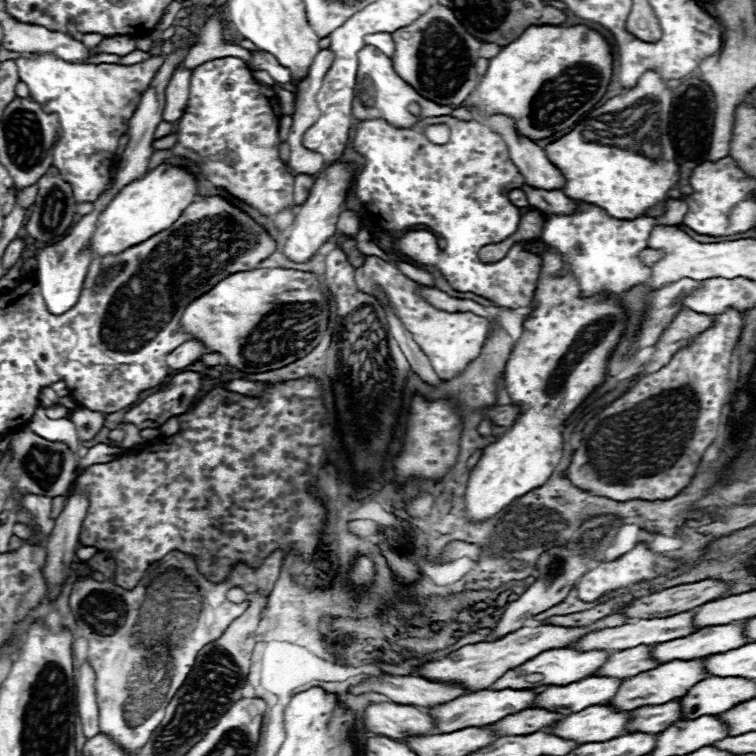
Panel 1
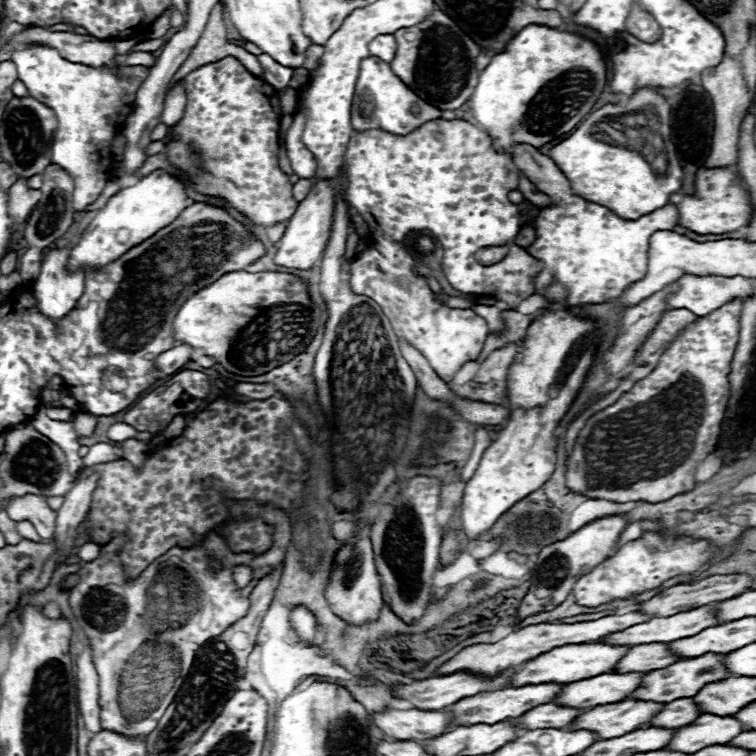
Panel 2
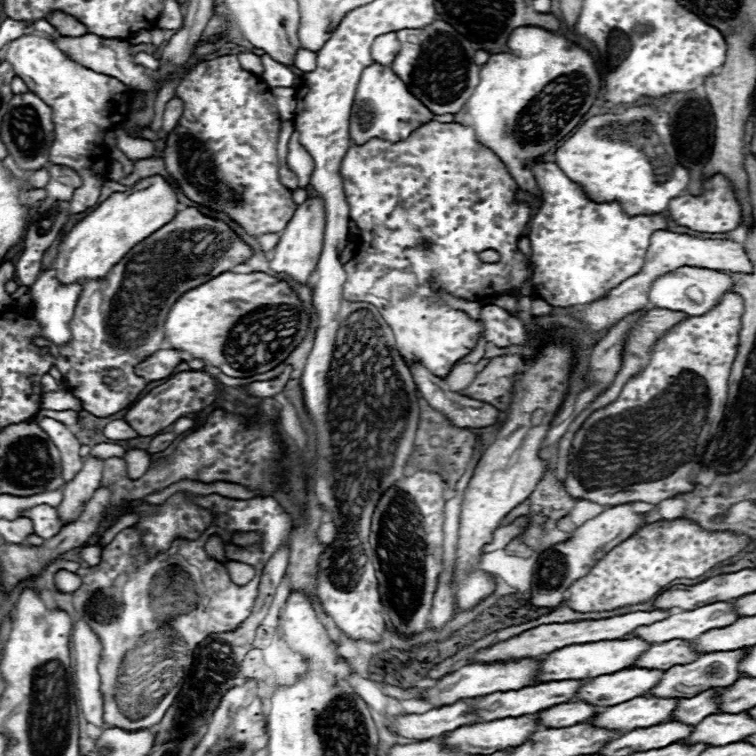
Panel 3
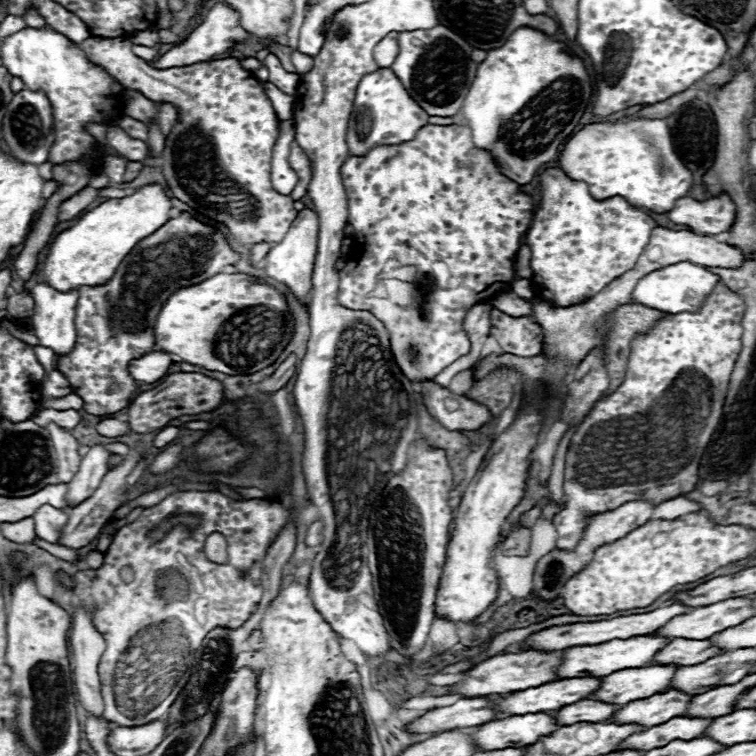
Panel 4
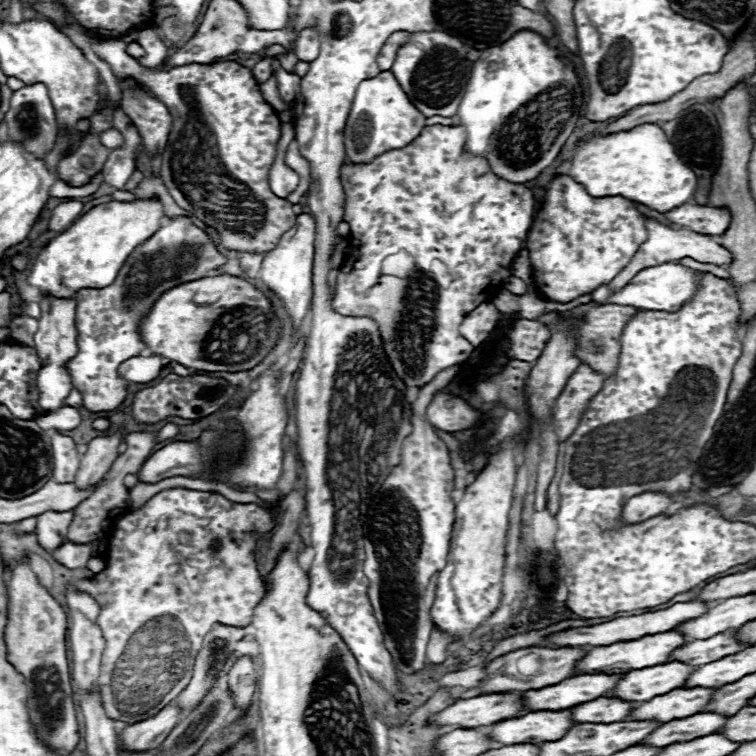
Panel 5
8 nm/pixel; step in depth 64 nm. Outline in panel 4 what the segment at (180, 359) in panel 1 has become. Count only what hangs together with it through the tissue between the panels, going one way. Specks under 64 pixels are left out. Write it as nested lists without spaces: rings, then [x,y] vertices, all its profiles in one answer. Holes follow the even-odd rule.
[[[150,352],[138,360],[130,362],[130,374],[144,384],[152,384],[166,376],[168,368],[172,366],[172,356],[166,352]]]

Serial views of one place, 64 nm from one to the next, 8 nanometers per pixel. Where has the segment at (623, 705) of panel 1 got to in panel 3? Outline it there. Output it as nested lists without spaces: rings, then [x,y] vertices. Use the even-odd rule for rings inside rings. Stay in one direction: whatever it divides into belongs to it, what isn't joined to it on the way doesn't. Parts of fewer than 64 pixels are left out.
[[[732,650],[732,652],[710,652],[702,654],[698,660],[690,664],[676,664],[668,668],[660,682],[646,692],[646,696],[658,696],[658,698],[686,698],[686,696],[696,696],[698,692],[704,692],[706,688],[718,688],[718,686],[730,686],[734,680],[740,678],[738,674],[738,660],[742,658],[742,650]]]

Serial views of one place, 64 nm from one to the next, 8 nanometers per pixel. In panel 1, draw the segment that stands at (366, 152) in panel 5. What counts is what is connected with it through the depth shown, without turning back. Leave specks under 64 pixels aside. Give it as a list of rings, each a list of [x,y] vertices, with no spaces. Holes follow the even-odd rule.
[[[366,44],[358,52],[358,74],[356,74],[354,104],[352,104],[354,118],[366,120],[366,118],[378,118],[380,116],[380,118],[386,118],[390,124],[394,124],[398,128],[410,128],[416,122],[420,122],[422,118],[428,118],[428,116],[446,116],[452,110],[450,106],[434,104],[434,102],[426,100],[424,96],[420,96],[418,92],[414,92],[414,88],[410,88],[410,84],[406,84],[394,72],[392,58],[388,58],[378,48]]]

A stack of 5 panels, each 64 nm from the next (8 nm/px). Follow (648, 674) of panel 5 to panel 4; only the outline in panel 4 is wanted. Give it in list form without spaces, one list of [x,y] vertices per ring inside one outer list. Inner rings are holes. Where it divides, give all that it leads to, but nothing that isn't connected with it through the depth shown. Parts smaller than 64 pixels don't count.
[[[644,666],[626,668],[602,678],[602,684],[592,692],[590,700],[602,700],[608,704],[628,704],[632,700],[650,698],[664,692],[674,676],[676,666]]]

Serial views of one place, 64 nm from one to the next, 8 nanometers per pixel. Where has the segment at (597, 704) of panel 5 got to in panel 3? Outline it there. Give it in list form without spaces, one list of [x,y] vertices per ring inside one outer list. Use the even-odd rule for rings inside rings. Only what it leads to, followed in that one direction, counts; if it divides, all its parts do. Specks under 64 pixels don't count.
[[[568,702],[568,704],[558,704],[552,708],[546,708],[542,712],[536,712],[536,720],[546,726],[546,728],[566,728],[574,726],[578,722],[586,722],[598,712],[596,706],[584,704],[584,702]]]

